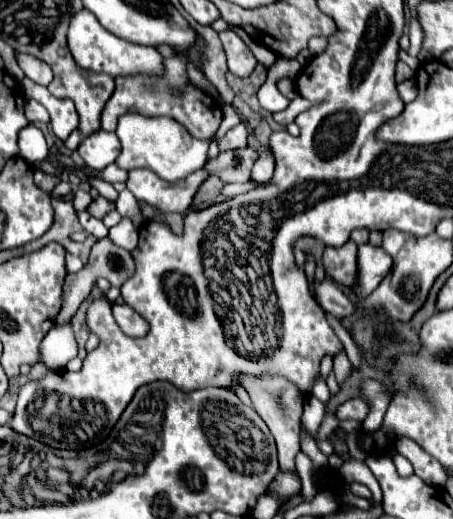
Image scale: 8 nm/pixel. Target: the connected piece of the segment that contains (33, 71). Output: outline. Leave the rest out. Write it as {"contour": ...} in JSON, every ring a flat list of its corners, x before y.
{"contour":[[17,53,17,61,19,61,21,69,25,71,25,75,29,79,33,79,35,83,41,83,41,85,51,83,53,73,51,73,51,67,45,61,41,61,41,59,33,57,33,55,27,55,27,53]]}

